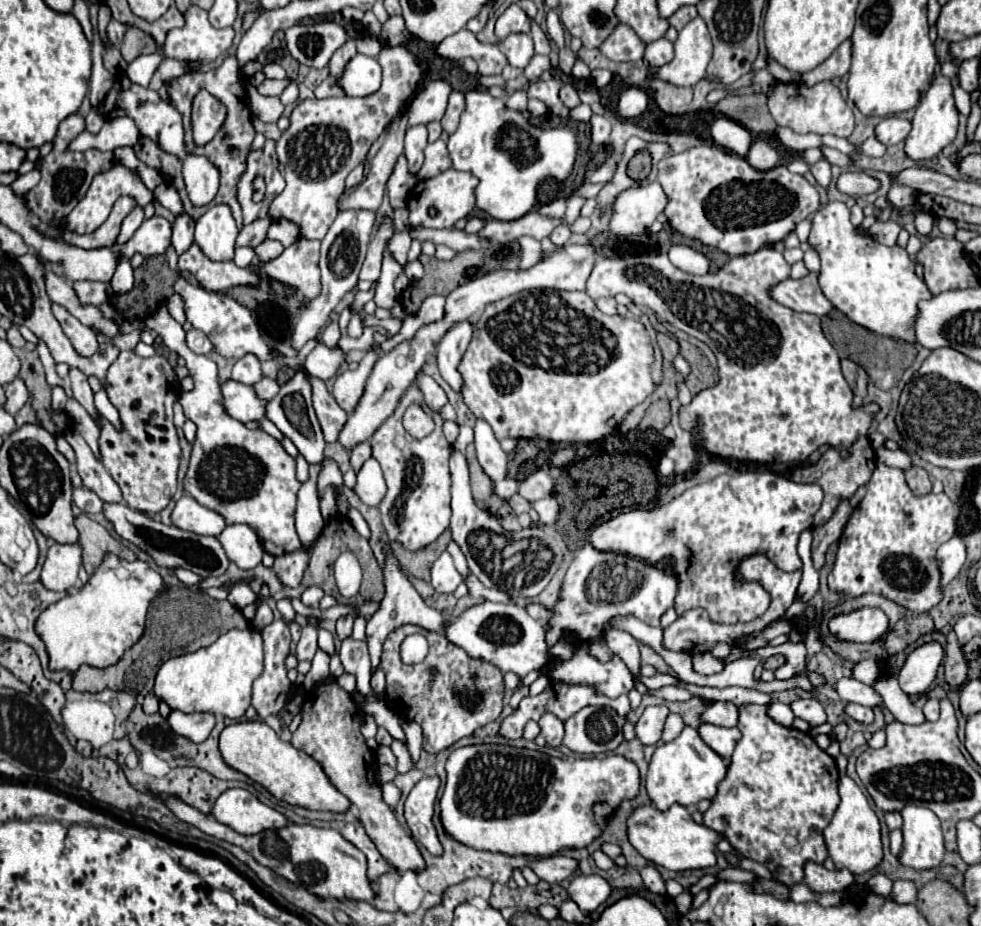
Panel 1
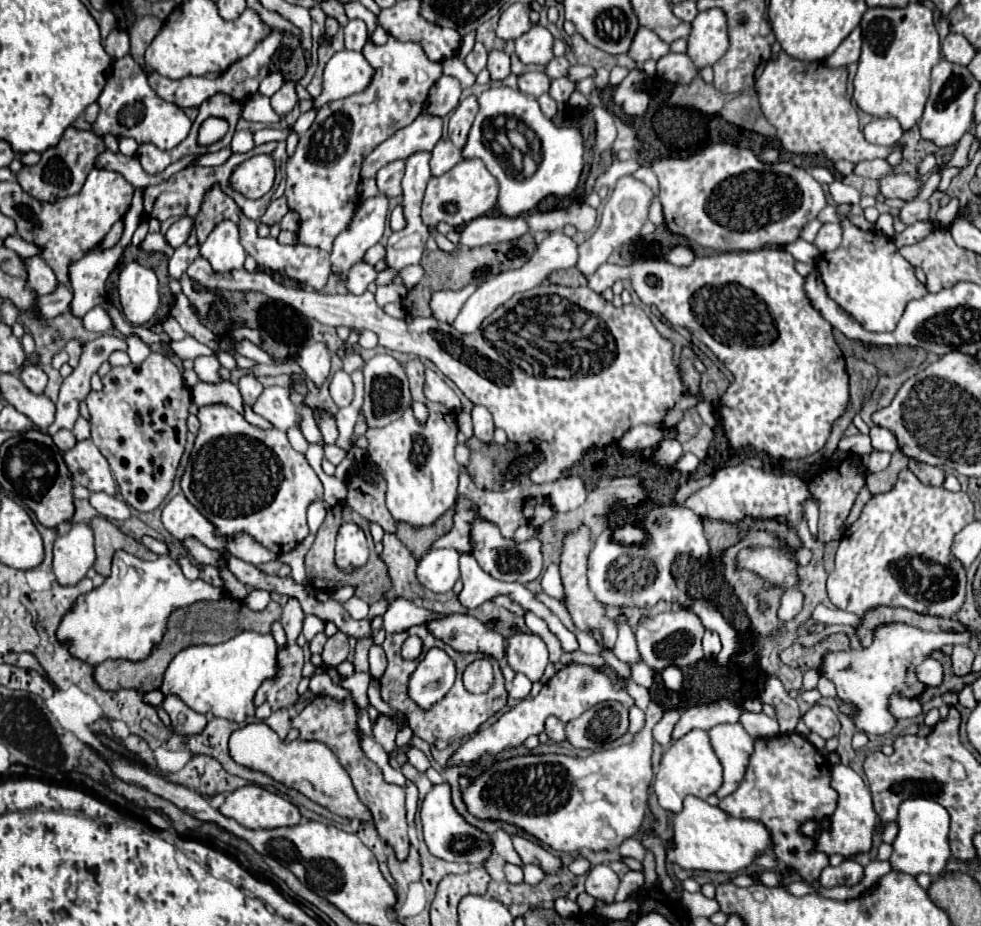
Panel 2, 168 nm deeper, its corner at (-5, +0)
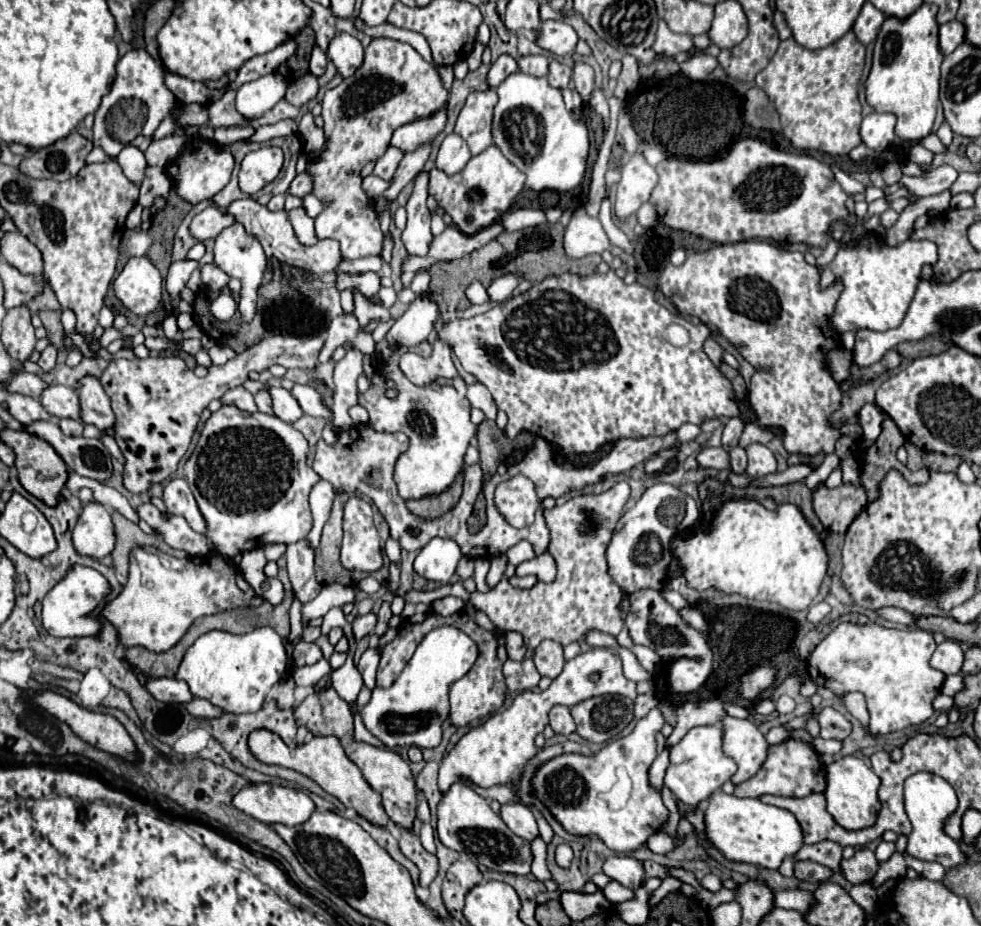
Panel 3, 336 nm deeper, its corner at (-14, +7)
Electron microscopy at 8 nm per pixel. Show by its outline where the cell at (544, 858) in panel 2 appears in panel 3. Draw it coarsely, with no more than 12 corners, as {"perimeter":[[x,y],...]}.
{"perimeter":[[521,803],[503,805],[501,819],[525,841],[539,837],[533,813]]}

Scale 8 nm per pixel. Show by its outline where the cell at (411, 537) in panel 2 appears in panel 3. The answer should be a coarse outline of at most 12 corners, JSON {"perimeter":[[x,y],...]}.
{"perimeter":[[459,479],[435,499],[407,503],[419,519],[437,519],[461,499]]}

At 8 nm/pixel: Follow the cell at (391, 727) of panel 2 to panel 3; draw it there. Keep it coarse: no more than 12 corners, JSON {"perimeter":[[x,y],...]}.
{"perimeter":[[457,627],[425,635],[361,707],[385,745],[437,747],[449,689],[475,663]]}

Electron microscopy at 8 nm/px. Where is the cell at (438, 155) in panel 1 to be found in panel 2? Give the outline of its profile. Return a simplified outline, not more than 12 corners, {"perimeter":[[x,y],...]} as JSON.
{"perimeter":[[448,138],[432,150],[432,176],[452,170],[462,152]]}

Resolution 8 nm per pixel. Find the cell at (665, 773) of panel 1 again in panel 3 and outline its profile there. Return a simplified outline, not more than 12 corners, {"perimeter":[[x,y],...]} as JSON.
{"perimeter":[[719,725],[693,727],[673,749],[665,787],[697,805],[737,771]]}

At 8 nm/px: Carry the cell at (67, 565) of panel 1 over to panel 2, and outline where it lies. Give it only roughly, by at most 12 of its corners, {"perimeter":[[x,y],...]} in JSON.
{"perimeter":[[90,524],[54,542],[54,576],[72,586],[96,562]]}

